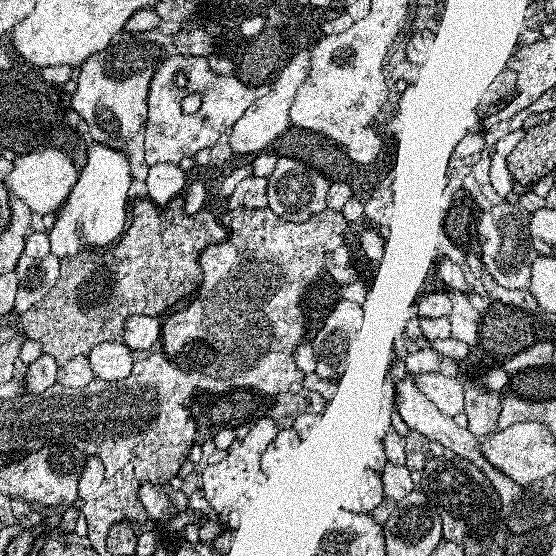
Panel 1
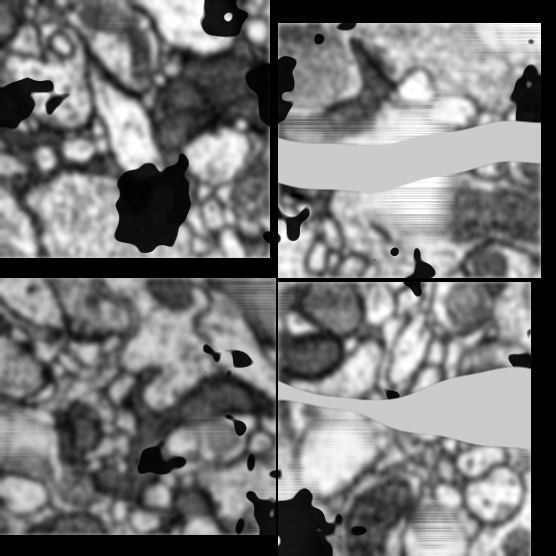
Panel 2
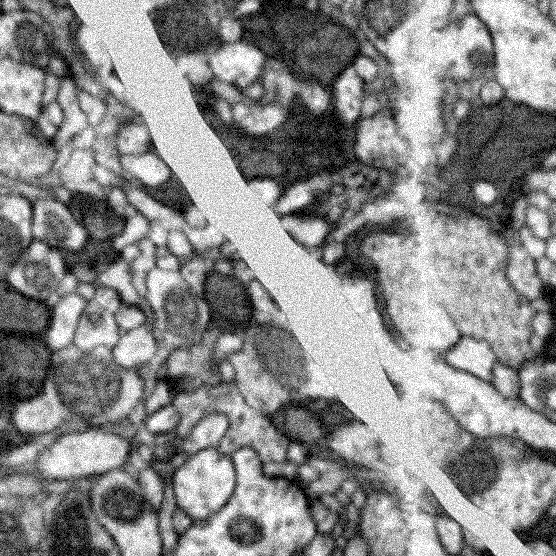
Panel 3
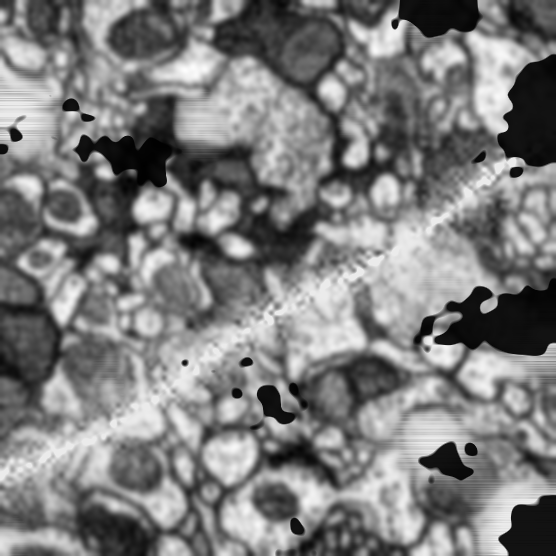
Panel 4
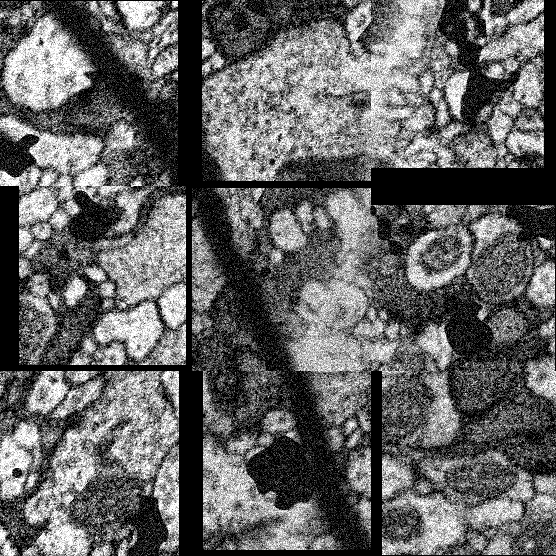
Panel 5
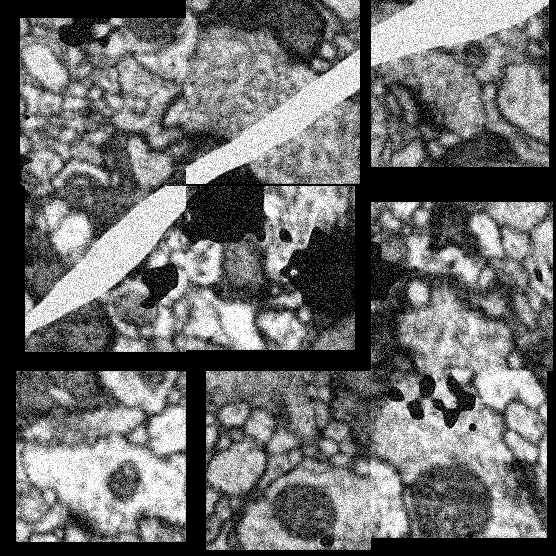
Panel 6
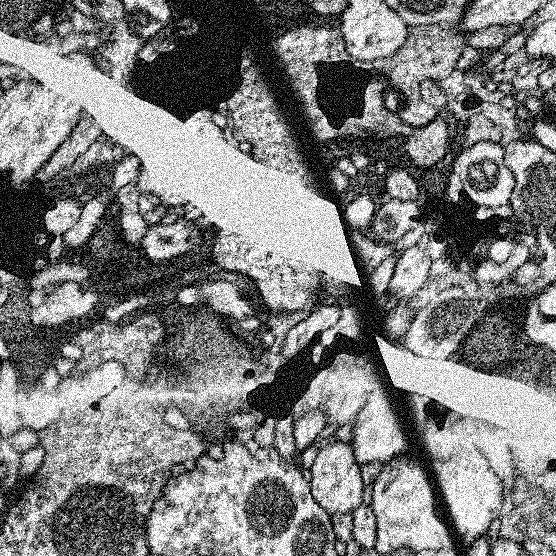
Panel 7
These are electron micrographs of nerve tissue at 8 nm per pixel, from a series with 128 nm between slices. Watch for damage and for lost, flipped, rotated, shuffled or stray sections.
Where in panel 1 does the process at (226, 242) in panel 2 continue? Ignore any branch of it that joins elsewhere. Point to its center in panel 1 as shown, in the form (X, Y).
(0, 299)

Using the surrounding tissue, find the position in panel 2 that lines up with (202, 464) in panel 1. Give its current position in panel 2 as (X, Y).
(318, 229)

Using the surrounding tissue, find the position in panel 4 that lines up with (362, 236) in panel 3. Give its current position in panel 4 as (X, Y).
(330, 253)

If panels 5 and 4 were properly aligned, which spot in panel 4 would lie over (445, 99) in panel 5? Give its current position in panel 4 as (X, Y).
(55, 87)

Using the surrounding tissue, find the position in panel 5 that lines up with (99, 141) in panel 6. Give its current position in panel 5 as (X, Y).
(414, 161)

